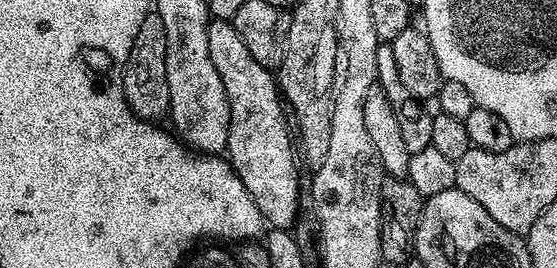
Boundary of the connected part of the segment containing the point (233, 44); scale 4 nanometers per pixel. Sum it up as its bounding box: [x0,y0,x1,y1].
[208,21,302,228]

